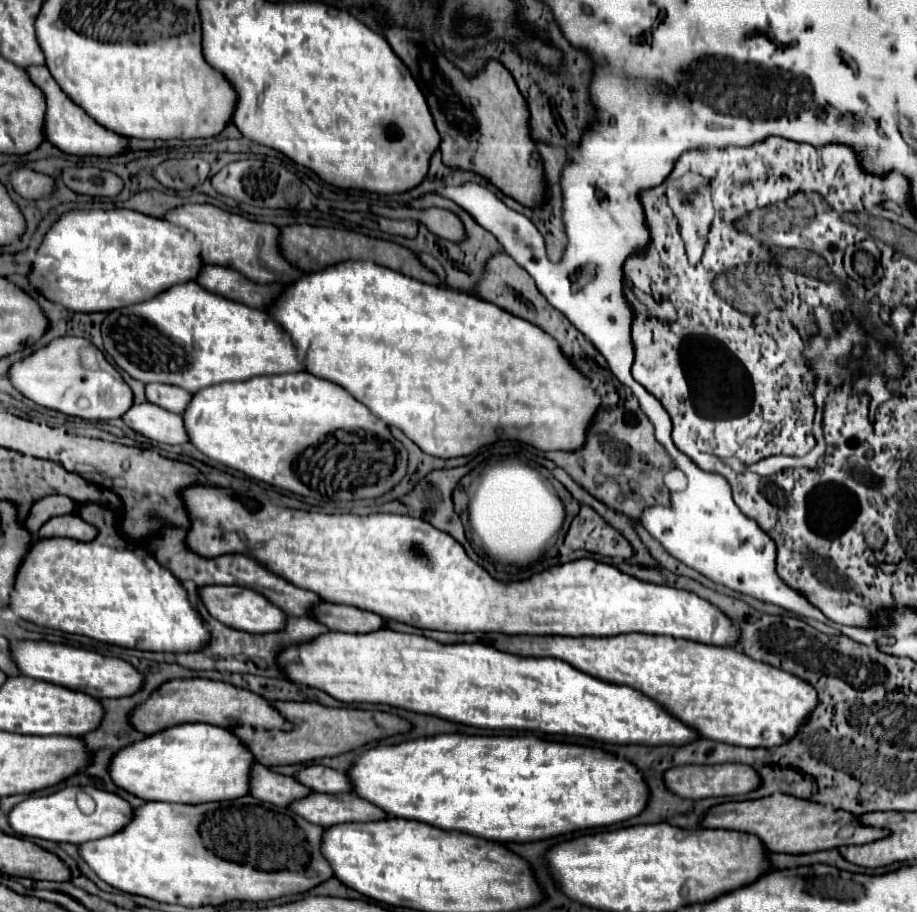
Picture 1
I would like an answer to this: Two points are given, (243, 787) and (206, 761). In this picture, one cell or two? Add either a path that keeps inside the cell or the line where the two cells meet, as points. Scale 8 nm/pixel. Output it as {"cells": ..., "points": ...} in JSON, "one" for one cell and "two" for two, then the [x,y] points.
{"cells":"one","points":[[234,774],[207,774]]}

